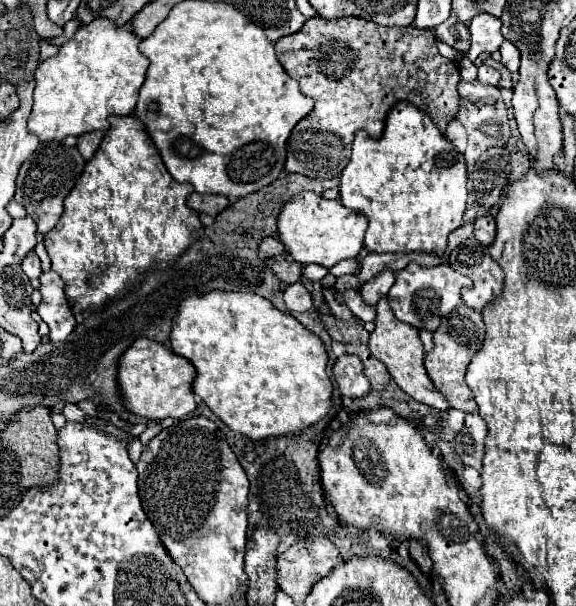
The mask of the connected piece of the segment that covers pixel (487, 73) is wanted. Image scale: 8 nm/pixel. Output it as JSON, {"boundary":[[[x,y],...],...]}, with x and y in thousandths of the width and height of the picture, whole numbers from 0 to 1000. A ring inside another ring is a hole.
{"boundary":[[[830,109],[830,132],[837,132],[837,135],[847,135],[847,139],[865,139],[865,132],[868,132],[868,119],[861,116],[861,112],[851,112],[851,109]]]}

